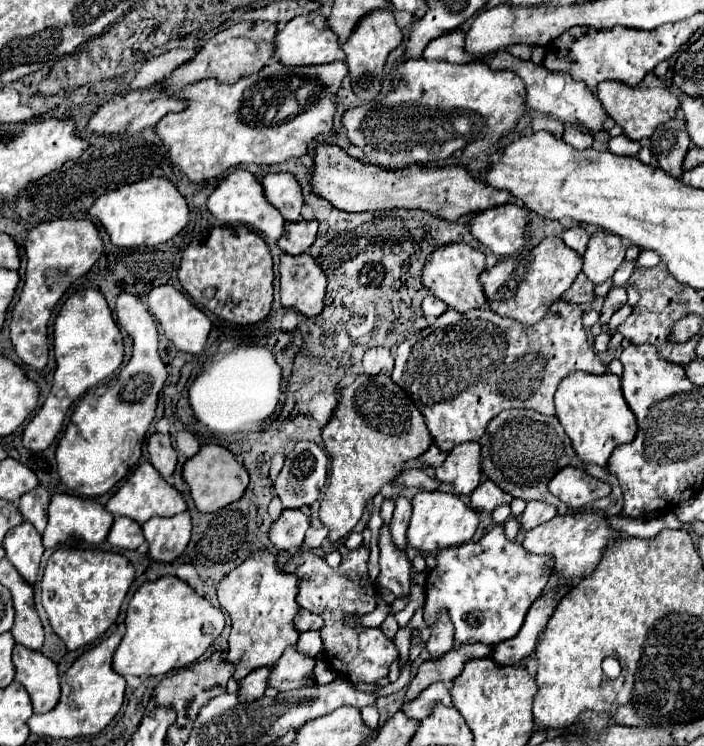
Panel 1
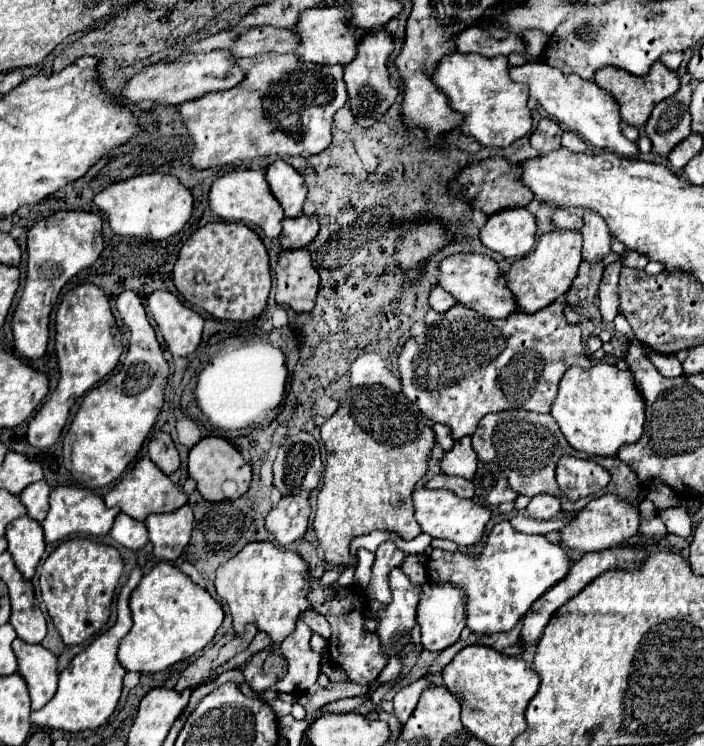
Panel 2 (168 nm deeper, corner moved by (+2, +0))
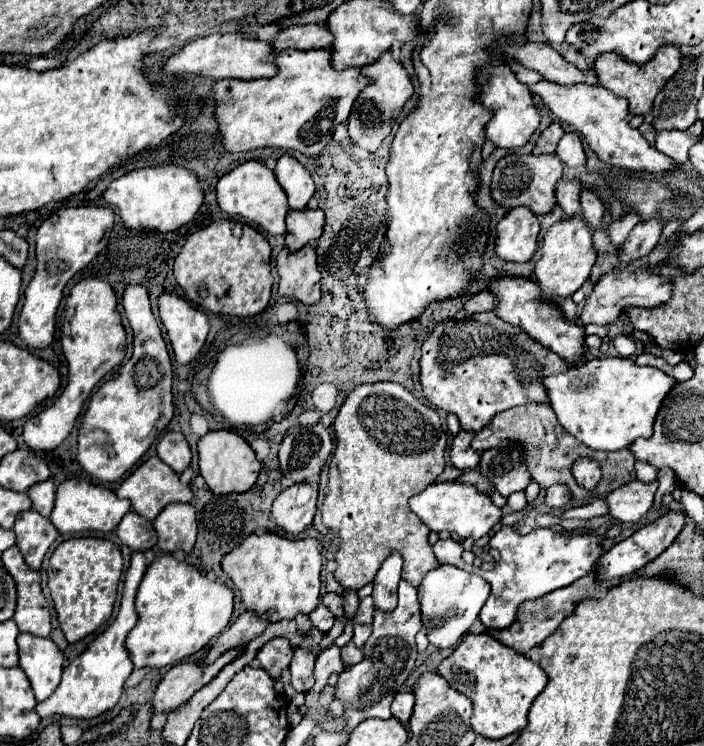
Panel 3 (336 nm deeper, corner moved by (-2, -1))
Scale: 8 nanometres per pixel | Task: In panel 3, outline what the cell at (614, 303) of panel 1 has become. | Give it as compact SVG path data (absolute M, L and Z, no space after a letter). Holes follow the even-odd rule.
M647 220L647 224L639 222L631 230L627 242L621 248L621 262L623 264L629 264L633 260L639 260L643 256L649 256L649 252L659 242L659 236L663 232L663 226L665 226L663 220Z

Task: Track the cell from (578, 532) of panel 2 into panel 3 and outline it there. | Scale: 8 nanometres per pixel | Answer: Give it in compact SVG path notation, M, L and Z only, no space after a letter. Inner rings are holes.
M633 480L631 484L617 488L605 498L609 502L609 514L615 520L639 520L653 506L657 488L659 488L657 480L649 484Z

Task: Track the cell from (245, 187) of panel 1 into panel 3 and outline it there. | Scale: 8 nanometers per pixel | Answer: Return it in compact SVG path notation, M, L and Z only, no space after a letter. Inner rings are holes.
M249 160L225 174L217 182L217 202L223 212L229 216L243 216L249 222L255 222L269 234L285 234L285 216L289 212L287 196L279 186L275 174L259 160Z

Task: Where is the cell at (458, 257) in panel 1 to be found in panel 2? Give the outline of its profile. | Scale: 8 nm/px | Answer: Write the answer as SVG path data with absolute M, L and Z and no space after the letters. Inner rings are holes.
M455 253L441 261L437 285L443 287L445 291L449 291L457 299L459 305L475 309L477 313L487 315L487 317L503 319L509 313L517 311L517 307L515 307L515 299L513 299L511 291L505 287L503 281L499 281L499 273L501 273L501 269L499 269L497 261L493 261L487 255Z

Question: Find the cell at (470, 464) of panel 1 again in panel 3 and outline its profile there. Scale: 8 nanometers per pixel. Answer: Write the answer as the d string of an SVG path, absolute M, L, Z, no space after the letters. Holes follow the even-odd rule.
M463 428L453 438L453 444L451 444L453 466L457 466L461 470L471 470L479 464L479 454L471 448L471 440L473 440L473 432L465 432Z

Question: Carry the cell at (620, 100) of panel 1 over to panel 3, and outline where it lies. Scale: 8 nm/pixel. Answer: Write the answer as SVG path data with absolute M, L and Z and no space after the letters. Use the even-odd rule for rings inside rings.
M667 44L665 48L657 50L657 56L653 60L649 60L647 64L637 64L637 66L629 64L619 54L599 54L597 60L595 60L593 70L597 72L599 84L603 88L611 90L615 96L627 98L631 114L645 114L651 108L651 104L653 104L655 96L659 94L659 90L679 70L679 64L681 64L681 52L679 52L679 48L673 46L673 44Z

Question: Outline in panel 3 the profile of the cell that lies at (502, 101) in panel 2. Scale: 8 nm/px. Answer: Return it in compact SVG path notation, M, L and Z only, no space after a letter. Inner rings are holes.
M493 64L491 70L485 70L479 76L479 84L481 84L479 102L485 104L485 108L493 110L493 118L485 126L487 140L491 140L499 148L509 148L509 150L525 146L531 134L539 128L539 120L541 120L539 110L533 104L529 86L519 82L507 64Z

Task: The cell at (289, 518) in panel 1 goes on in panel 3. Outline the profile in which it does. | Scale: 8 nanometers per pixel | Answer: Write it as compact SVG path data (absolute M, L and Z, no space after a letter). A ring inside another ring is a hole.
M299 482L285 488L275 498L271 512L285 532L299 534L313 522L315 504L317 504L317 484Z

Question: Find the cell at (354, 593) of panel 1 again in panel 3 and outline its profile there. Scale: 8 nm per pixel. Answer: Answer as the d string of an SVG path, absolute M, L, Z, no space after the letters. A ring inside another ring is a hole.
M351 642L349 646L345 646L345 648L341 650L341 660L343 660L343 664L357 664L357 662L363 660L363 652L361 652L361 648L357 648L357 646Z

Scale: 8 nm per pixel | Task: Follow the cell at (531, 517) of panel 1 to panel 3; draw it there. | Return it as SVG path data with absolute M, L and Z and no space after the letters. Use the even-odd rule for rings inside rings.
M563 484L551 486L547 490L547 496L545 496L545 504L551 506L551 508L563 508L569 500L571 500L571 490Z

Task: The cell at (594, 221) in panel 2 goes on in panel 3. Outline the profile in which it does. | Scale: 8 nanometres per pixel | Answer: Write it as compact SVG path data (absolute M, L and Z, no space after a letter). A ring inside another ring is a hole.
M585 186L581 190L581 214L583 218L595 228L601 224L603 220L603 212L605 212L605 206L603 206L603 200L599 200L599 196L595 194L595 190L591 186Z

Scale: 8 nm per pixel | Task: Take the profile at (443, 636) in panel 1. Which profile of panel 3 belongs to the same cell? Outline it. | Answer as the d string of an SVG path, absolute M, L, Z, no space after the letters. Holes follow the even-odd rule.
M441 564L439 568L431 570L419 584L419 602L421 602L421 616L423 628L427 630L427 638L437 648L453 648L459 644L463 634L471 628L479 610L487 602L491 592L489 584L479 578L477 574L469 574L461 568Z

